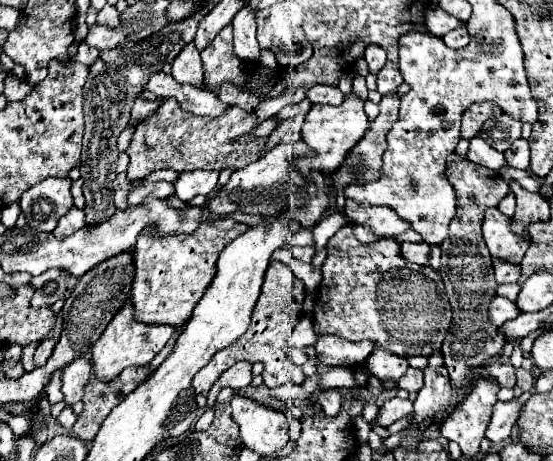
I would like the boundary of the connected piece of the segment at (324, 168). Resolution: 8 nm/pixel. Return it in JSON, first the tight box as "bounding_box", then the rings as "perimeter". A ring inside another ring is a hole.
{"bounding_box":[294,95,368,177],"perimeter":[[[356,95],[346,97],[340,107],[314,105],[308,111],[308,115],[304,119],[304,125],[302,125],[302,141],[308,145],[308,149],[314,153],[314,157],[296,159],[294,161],[296,169],[304,177],[308,177],[312,171],[320,171],[326,177],[334,175],[342,167],[348,151],[364,137],[366,129],[368,129],[368,117],[364,113],[364,101],[358,99]]]}

